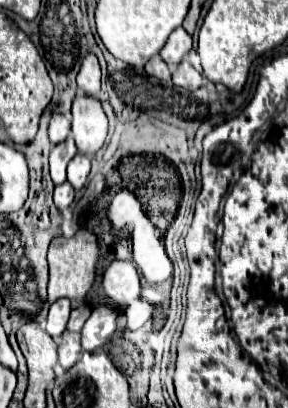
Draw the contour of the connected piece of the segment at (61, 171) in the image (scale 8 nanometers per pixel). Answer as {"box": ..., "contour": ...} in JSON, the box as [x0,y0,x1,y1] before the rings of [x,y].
{"box":[49,135,77,185],"contour":[[[69,135],[67,141],[63,141],[61,145],[55,145],[51,155],[49,155],[49,165],[51,165],[51,179],[55,185],[61,185],[65,181],[65,169],[67,163],[77,155],[77,145],[73,141],[73,137]]]}

